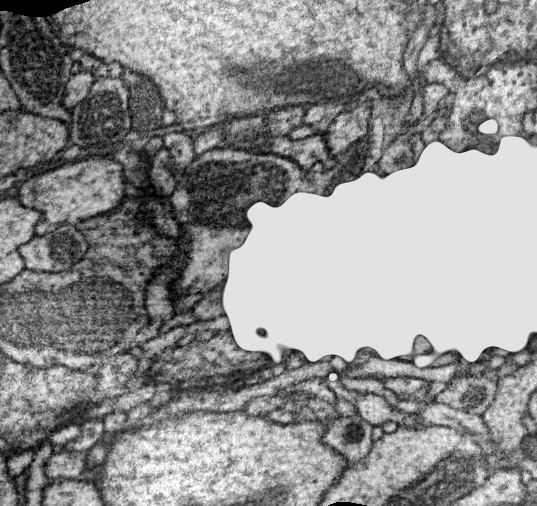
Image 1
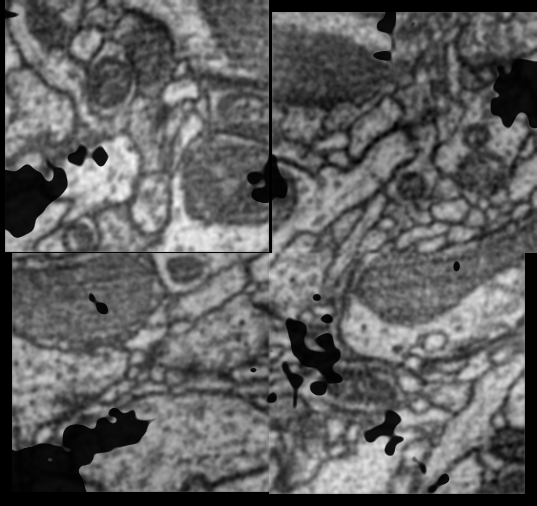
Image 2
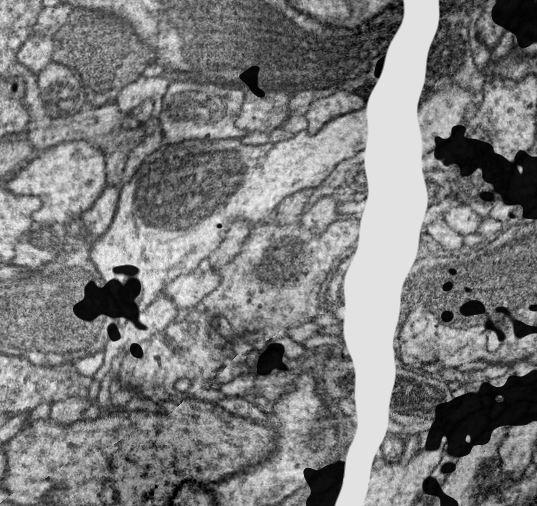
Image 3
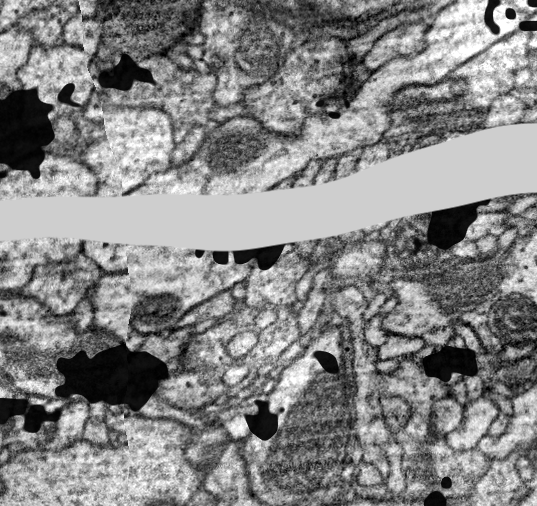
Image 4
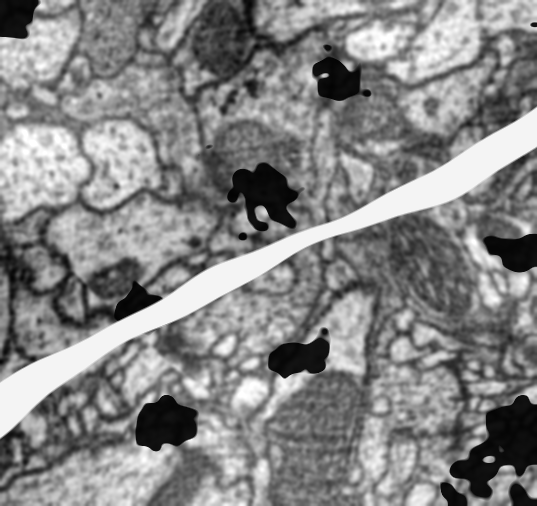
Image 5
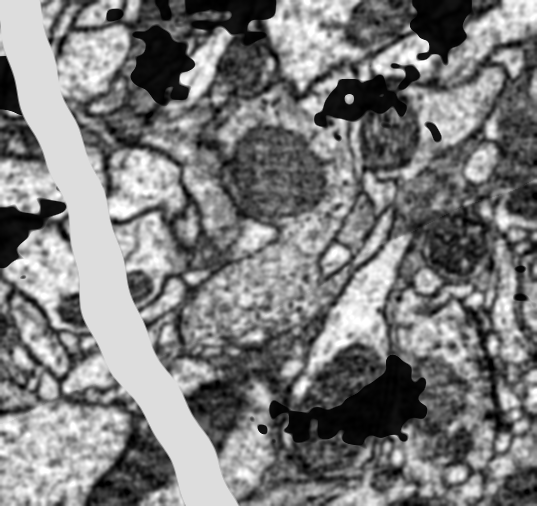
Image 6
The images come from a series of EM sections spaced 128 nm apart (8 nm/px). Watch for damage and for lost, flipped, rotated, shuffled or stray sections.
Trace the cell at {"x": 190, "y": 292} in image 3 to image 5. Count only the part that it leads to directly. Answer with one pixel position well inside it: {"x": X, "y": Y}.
{"x": 175, "y": 275}

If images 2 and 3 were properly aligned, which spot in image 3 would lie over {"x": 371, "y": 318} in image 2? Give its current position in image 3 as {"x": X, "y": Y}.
{"x": 420, "y": 333}

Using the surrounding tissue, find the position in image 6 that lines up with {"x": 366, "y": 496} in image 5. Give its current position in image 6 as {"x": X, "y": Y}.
{"x": 404, "y": 468}

